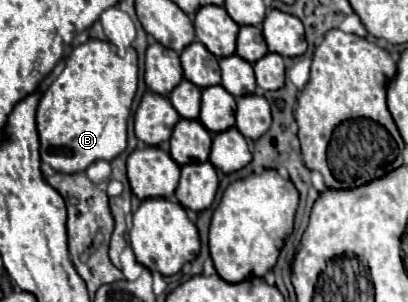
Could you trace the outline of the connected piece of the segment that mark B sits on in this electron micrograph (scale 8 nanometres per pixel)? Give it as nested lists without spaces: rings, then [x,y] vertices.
[[[89,39],[77,45],[65,61],[61,75],[43,93],[37,107],[37,131],[41,141],[41,161],[49,163],[59,173],[85,171],[93,161],[113,161],[127,147],[127,119],[131,115],[133,97],[137,89],[137,53],[127,47],[121,55],[119,49],[101,39]]]

